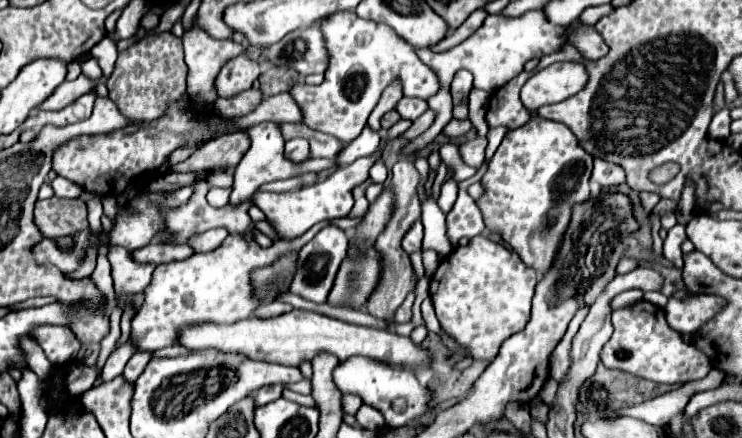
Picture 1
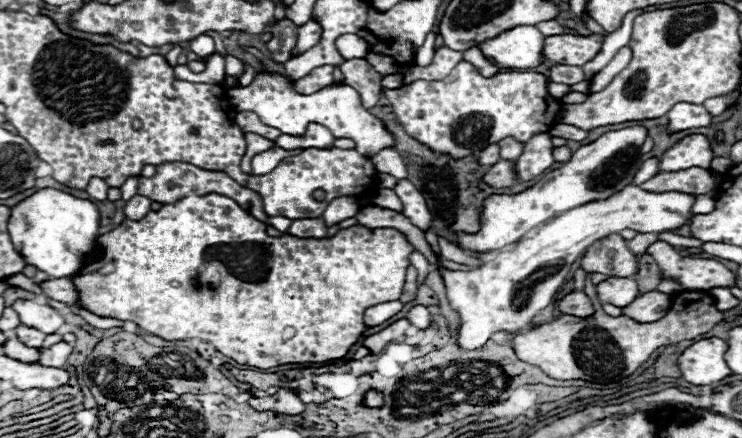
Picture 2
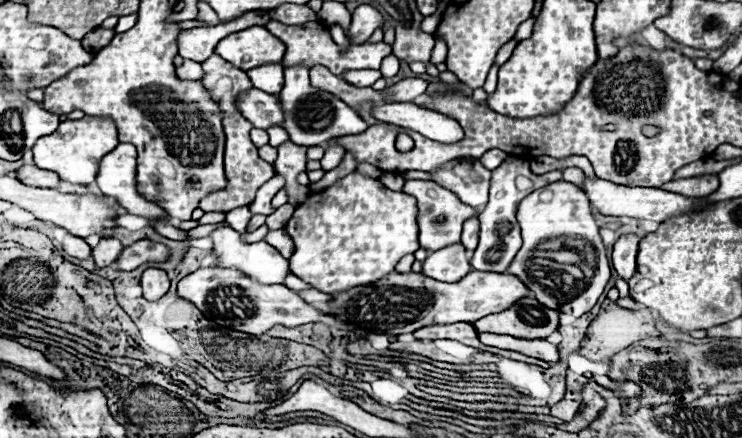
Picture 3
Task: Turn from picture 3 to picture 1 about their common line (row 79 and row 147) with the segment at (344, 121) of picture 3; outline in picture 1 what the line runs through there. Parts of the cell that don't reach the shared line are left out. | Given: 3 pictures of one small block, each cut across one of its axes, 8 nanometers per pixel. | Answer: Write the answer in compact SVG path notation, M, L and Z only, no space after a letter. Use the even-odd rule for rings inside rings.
M292 138L292 140L286 142L284 154L292 162L302 162L302 160L310 158L310 150L308 148L310 148L308 146L308 140L304 140L304 138Z

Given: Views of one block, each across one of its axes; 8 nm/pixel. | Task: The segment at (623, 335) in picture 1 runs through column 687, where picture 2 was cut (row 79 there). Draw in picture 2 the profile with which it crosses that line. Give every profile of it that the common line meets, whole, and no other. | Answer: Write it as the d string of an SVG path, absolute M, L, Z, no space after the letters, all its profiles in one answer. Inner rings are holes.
M345 60L339 68L343 74L340 84L356 88L356 92L360 92L364 108L372 108L378 104L382 96L382 74L376 72L367 60Z

